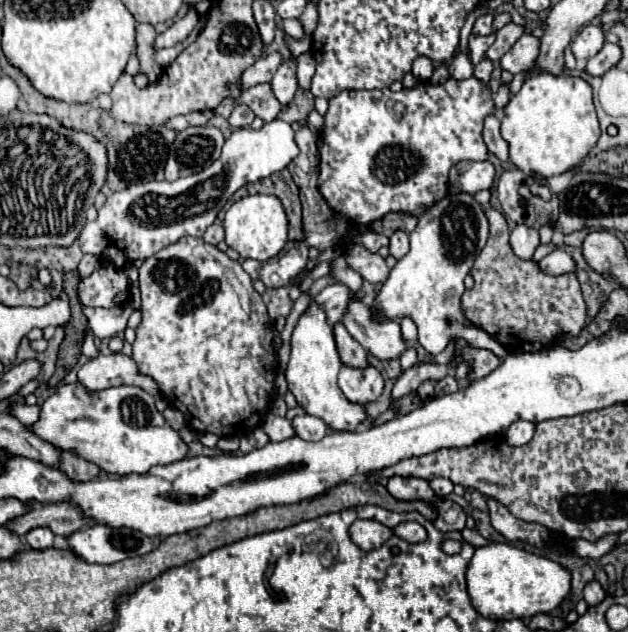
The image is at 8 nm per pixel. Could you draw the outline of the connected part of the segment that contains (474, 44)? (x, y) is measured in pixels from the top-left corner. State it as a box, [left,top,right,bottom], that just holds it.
[468,34,496,64]

